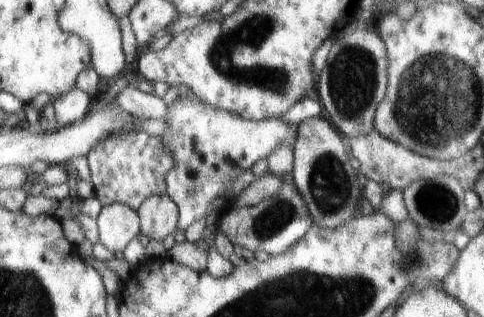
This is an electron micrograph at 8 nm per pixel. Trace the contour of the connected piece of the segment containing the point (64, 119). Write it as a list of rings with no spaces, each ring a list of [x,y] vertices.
[[[77,87],[52,100],[55,118],[54,121],[60,126],[70,125],[82,120],[92,109],[94,98]]]

